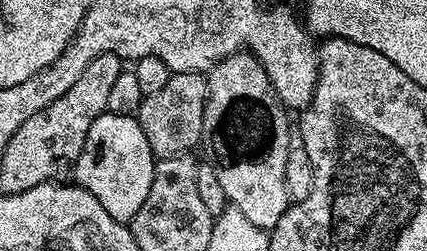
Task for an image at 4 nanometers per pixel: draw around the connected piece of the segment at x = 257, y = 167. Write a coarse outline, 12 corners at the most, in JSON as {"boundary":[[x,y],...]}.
{"boundary":[[248,51],[208,70],[204,144],[226,200],[271,231],[287,110]]}

